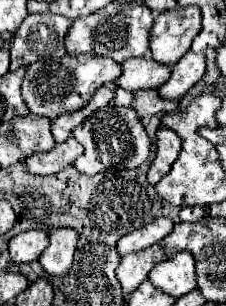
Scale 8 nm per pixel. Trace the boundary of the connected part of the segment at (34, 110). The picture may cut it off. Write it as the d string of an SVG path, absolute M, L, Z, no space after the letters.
M64 55L56 59L40 59L26 67L22 97L32 115L48 117L54 121L62 113L72 113L82 109L92 93L102 85L114 83L120 77L120 65L110 57L100 55Z

